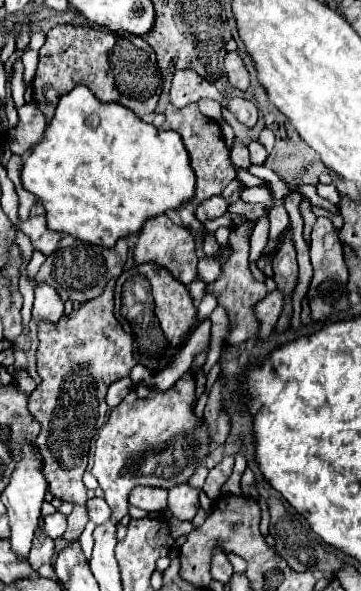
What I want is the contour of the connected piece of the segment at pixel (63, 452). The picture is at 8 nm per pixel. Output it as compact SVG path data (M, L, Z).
M114 280L98 298L84 302L80 310L72 312L70 318L60 318L56 326L46 322L38 324L40 346L36 358L42 382L30 394L28 408L42 426L36 446L44 458L42 472L48 480L48 490L64 502L78 502L78 508L68 516L68 528L62 536L66 542L76 540L88 522L84 508L88 496L86 486L82 484L82 474L88 464L90 440L108 416L108 406L104 402L106 390L112 382L126 378L136 364L132 356L132 336L122 330L112 310Z

